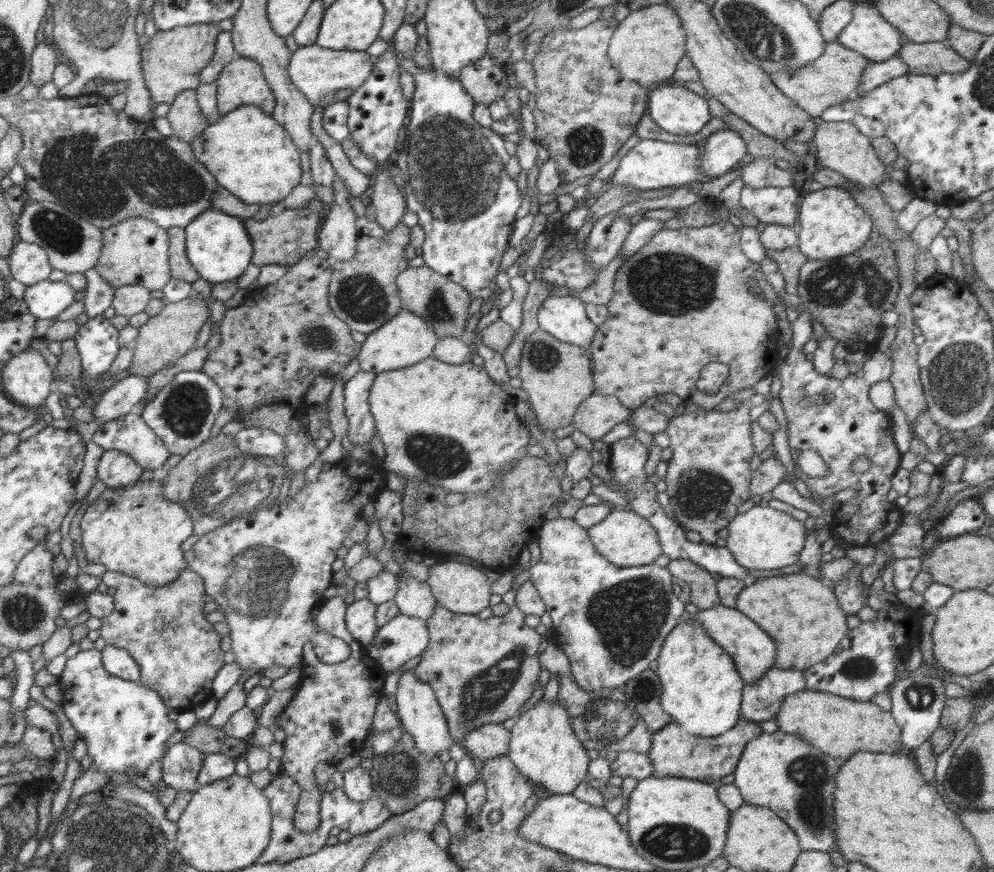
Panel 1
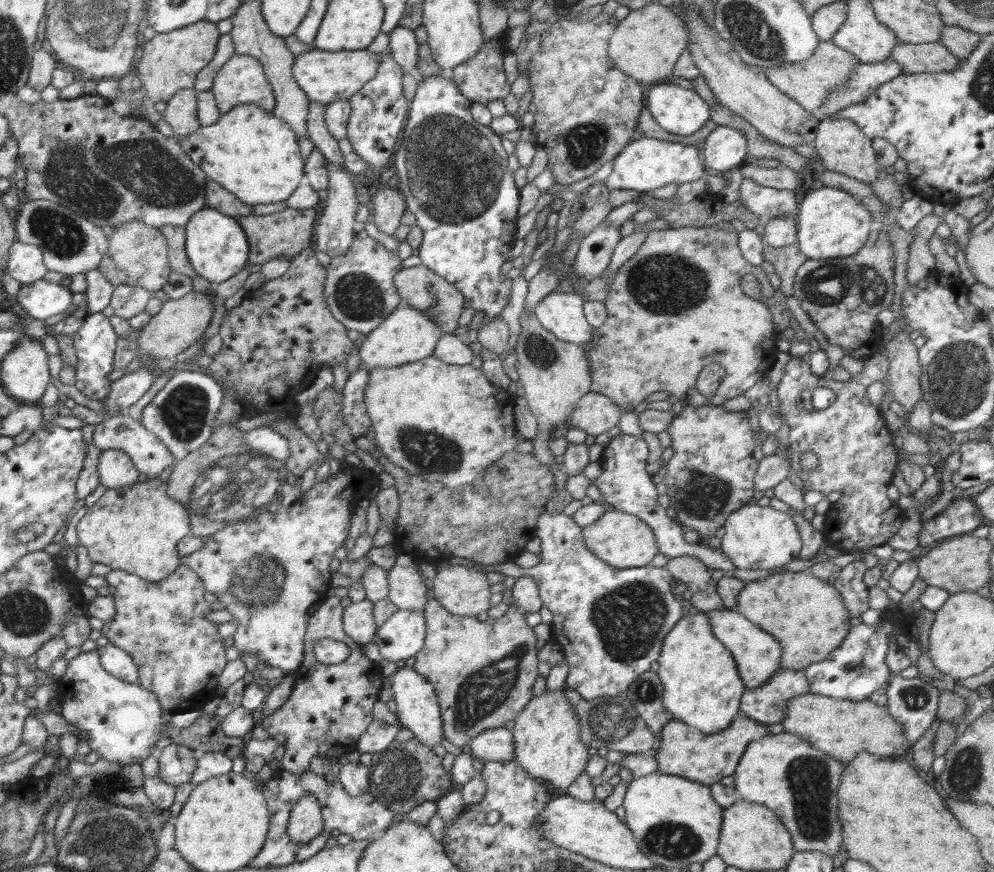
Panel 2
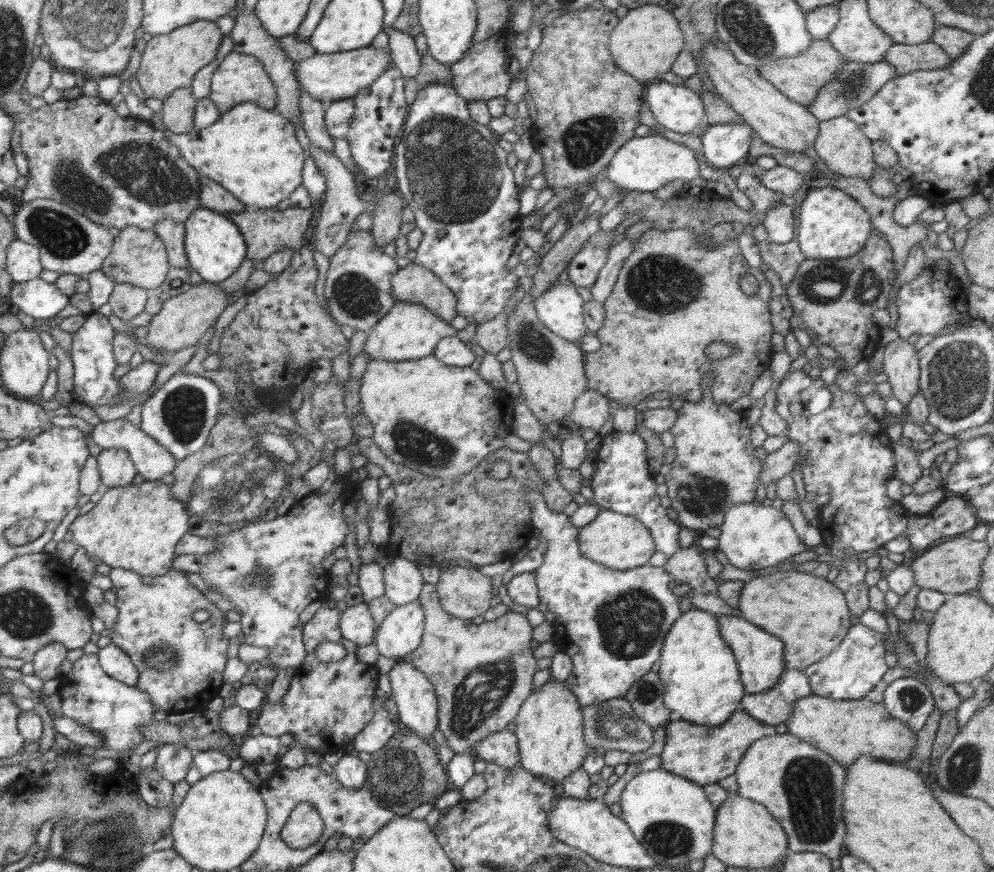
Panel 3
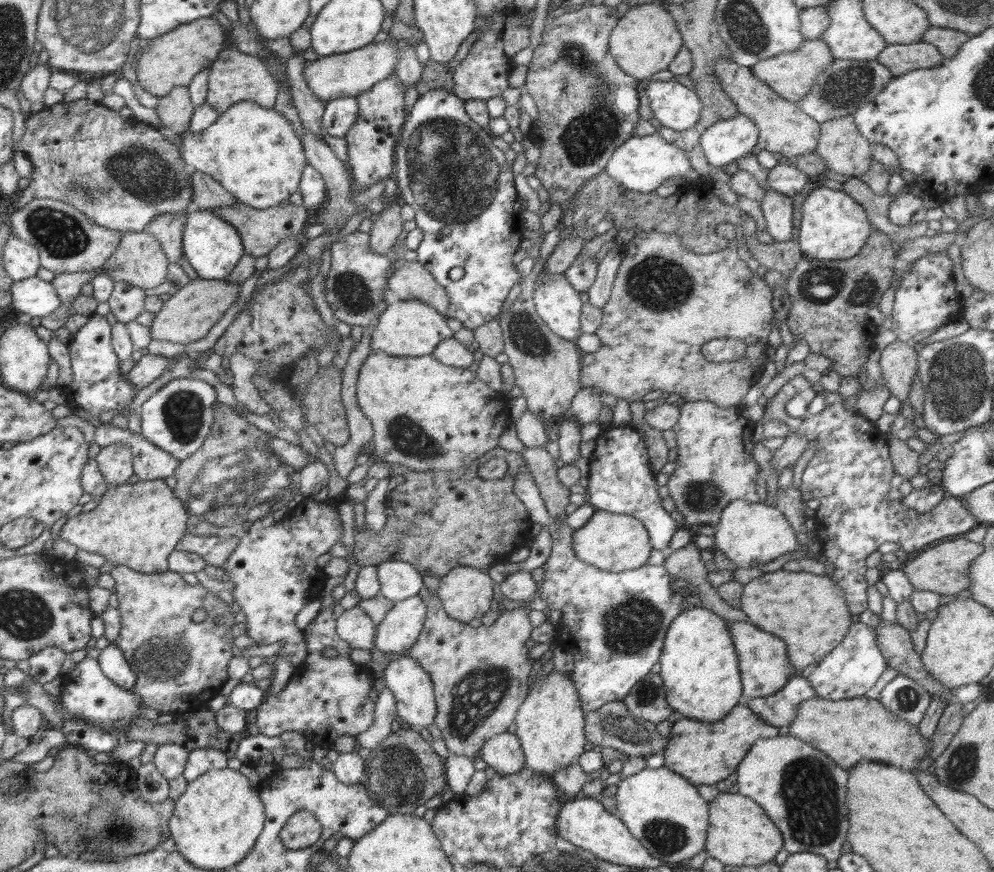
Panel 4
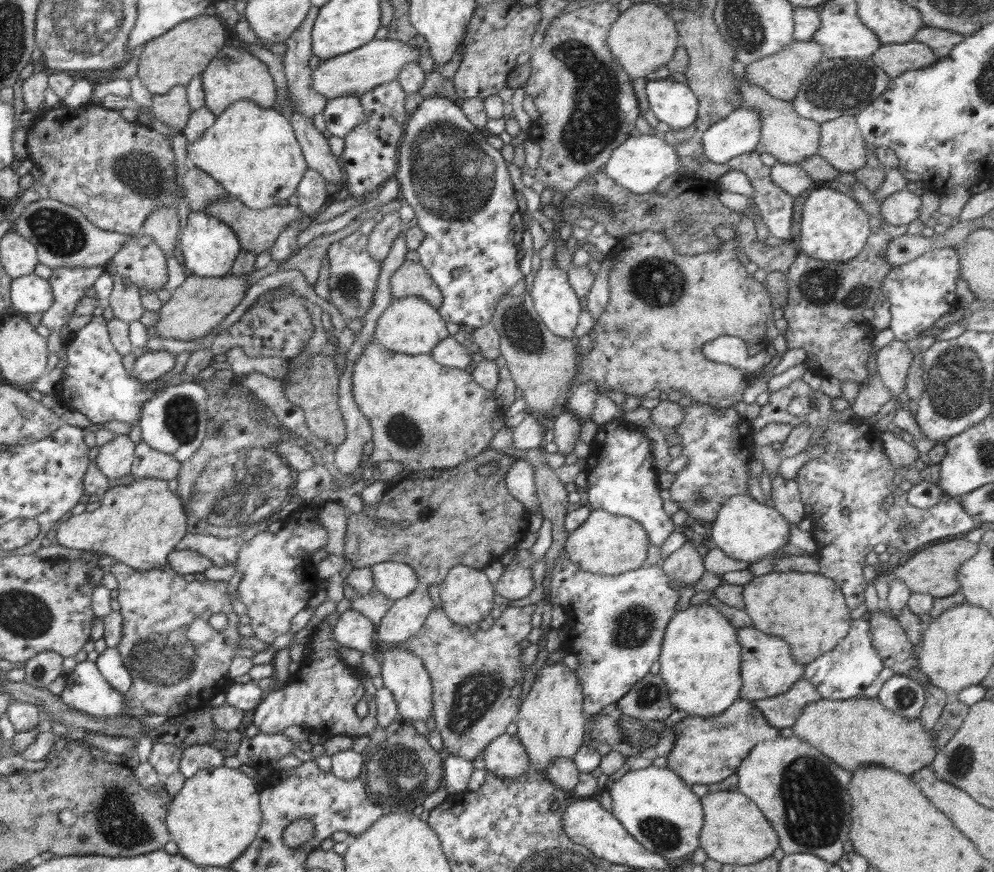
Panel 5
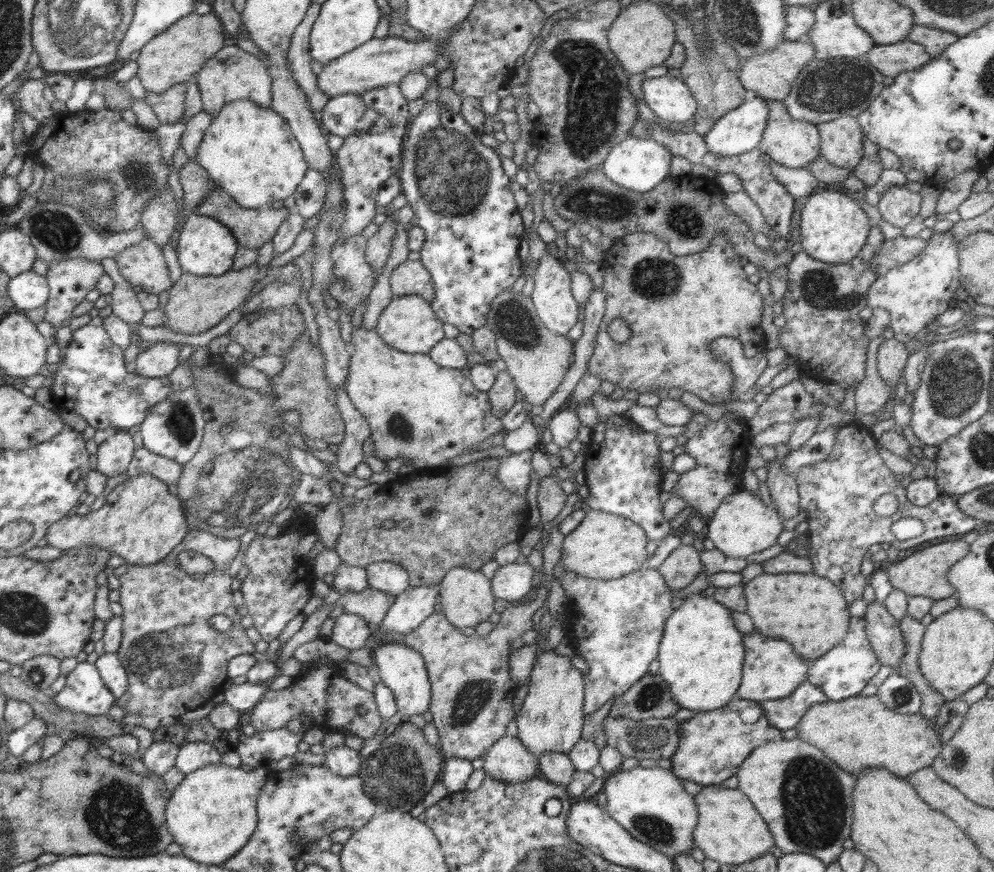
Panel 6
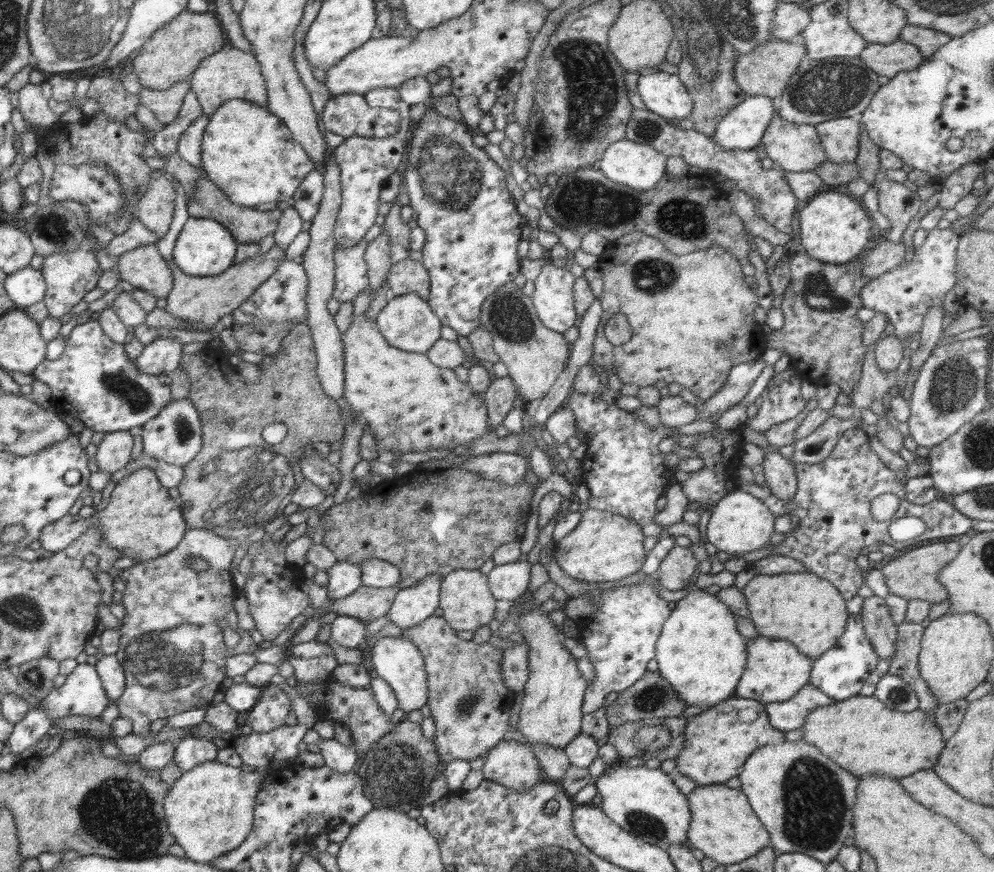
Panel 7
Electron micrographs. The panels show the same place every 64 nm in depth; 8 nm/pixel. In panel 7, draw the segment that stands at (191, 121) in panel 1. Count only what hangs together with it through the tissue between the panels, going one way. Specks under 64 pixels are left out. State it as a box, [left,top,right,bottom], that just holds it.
[138,81,189,125]

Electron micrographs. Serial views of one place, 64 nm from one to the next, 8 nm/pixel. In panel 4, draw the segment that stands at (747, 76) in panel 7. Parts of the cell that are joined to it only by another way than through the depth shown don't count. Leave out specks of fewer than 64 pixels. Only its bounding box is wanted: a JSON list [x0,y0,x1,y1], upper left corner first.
[751,39,835,103]

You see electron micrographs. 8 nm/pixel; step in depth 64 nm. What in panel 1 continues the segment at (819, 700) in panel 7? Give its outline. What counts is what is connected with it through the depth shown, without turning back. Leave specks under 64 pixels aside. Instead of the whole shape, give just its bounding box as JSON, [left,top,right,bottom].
[741,668,806,721]

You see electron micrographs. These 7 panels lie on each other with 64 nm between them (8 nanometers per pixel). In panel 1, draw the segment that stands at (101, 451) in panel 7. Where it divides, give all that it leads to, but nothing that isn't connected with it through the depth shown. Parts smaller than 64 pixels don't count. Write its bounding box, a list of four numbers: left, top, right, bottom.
[97,449,144,487]

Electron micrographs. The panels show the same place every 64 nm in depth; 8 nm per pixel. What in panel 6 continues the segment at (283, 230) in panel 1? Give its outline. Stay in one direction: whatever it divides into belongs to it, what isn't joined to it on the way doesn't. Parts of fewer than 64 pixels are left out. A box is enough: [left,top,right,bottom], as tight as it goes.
[192,187,295,250]

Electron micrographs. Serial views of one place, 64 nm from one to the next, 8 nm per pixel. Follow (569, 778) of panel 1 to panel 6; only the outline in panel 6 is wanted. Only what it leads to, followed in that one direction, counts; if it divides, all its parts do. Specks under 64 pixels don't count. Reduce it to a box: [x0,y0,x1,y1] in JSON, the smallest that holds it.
[515,642,586,762]

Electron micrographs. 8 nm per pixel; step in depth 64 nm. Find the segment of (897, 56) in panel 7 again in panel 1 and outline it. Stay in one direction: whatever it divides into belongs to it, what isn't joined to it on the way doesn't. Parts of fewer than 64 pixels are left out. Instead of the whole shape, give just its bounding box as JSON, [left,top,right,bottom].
[896,41,972,74]

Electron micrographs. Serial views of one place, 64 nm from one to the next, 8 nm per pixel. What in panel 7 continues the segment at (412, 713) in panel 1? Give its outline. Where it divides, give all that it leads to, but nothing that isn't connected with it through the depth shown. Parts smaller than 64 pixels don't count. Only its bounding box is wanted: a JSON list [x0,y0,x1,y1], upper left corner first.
[368,636,428,714]

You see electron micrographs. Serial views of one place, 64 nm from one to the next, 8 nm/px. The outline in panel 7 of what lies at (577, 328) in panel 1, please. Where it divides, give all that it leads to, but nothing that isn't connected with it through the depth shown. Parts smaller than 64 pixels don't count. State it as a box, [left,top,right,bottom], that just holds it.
[533,255,578,333]

